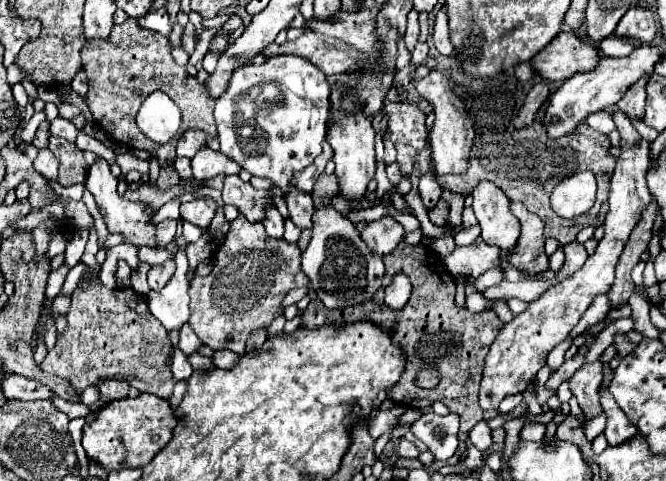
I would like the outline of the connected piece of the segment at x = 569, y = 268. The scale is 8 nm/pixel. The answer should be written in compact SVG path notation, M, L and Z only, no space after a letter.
M572 241L572 243L564 245L564 253L566 253L566 261L564 261L564 267L558 273L546 271L542 275L536 275L536 279L560 279L560 281L564 281L570 275L574 275L584 265L584 261L588 259L588 253L586 253L584 245L580 245L578 241Z

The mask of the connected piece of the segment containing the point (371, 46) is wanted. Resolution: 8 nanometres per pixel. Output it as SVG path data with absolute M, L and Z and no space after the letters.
M376 3L372 9L362 7L358 13L336 13L330 21L316 21L312 19L310 27L314 33L322 33L326 37L336 37L346 41L348 45L378 55L378 37L374 37L374 25L378 17L378 9L386 3Z

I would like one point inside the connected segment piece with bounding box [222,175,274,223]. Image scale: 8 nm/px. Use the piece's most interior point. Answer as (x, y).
(251, 202)

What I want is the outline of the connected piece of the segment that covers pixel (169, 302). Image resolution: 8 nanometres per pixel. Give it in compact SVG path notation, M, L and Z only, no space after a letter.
M178 247L178 251L172 255L174 263L176 263L176 273L170 279L170 283L160 289L160 291L150 291L148 293L148 307L150 313L168 329L168 331L176 331L186 323L186 317L190 315L188 311L188 259L186 259L186 251L182 247Z

